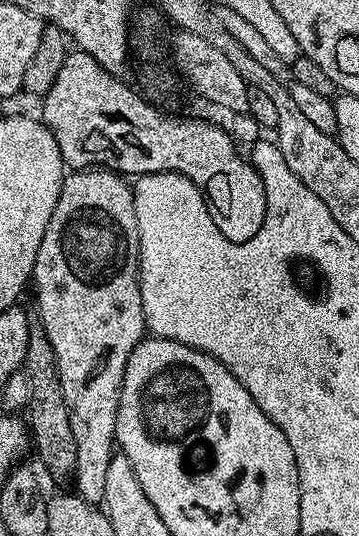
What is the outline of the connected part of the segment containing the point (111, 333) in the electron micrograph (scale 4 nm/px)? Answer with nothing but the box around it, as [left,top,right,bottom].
[33,166,145,506]

